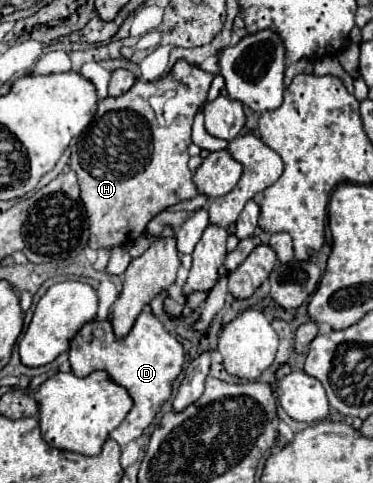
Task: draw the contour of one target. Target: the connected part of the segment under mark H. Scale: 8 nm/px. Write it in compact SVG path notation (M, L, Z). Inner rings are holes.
M177 61L175 65L173 65L173 69L163 77L163 79L159 79L159 81L151 81L151 83L143 83L143 81L137 81L133 87L131 87L131 91L127 91L125 95L121 95L121 97L107 97L107 99L101 99L99 101L99 109L97 109L97 113L95 113L95 119L89 123L89 127L71 143L71 159L69 159L69 165L71 165L71 169L77 173L77 179L79 179L79 187L81 187L81 201L83 201L83 205L85 205L85 211L87 211L87 217L89 217L89 247L91 249L99 249L99 247L117 247L117 245L131 245L139 235L143 235L145 231L147 231L147 225L149 225L149 221L155 217L155 215L159 215L163 209L167 209L169 205L175 205L175 203L179 203L179 201L185 201L185 199L193 199L195 195L197 195L197 187L195 187L195 183L193 183L193 173L189 171L189 167L187 167L187 161L189 161L189 153L187 153L187 147L191 145L191 125L193 125L193 117L195 117L195 113L199 111L199 107L205 103L205 99L207 99L207 91L209 91L209 87L211 87L211 81L213 81L213 73L207 73L207 71L203 71L201 67L197 67L197 65L191 65L191 63L187 63L187 61ZM165 91L175 91L175 97L171 97L169 101L167 101L167 105L165 105L165 125L163 127L159 127L159 123L157 123L157 117L155 117L155 111L151 109L151 105L149 105L149 97L151 95L159 95L159 93L165 93Z

